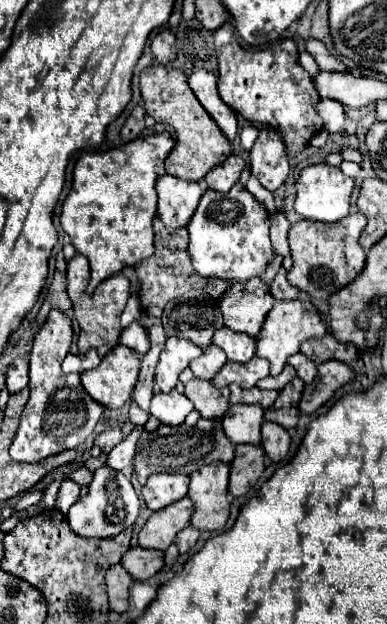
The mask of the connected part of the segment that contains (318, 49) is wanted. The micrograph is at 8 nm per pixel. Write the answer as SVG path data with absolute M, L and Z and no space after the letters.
M309 40L307 42L307 52L313 54L315 62L325 72L349 72L349 68L335 54L331 54L327 50L327 46L323 42L319 42L319 40Z

